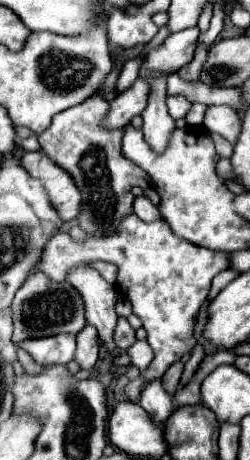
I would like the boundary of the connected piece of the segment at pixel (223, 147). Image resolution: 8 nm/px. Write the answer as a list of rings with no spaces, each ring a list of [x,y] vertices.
[[[204,130],[204,134],[208,134],[212,140],[214,140],[214,146],[216,146],[216,152],[218,152],[218,156],[220,158],[230,158],[232,156],[232,144],[228,142],[228,140],[224,140],[222,136],[218,136],[218,134],[214,134],[214,132],[208,132],[208,130]]]

